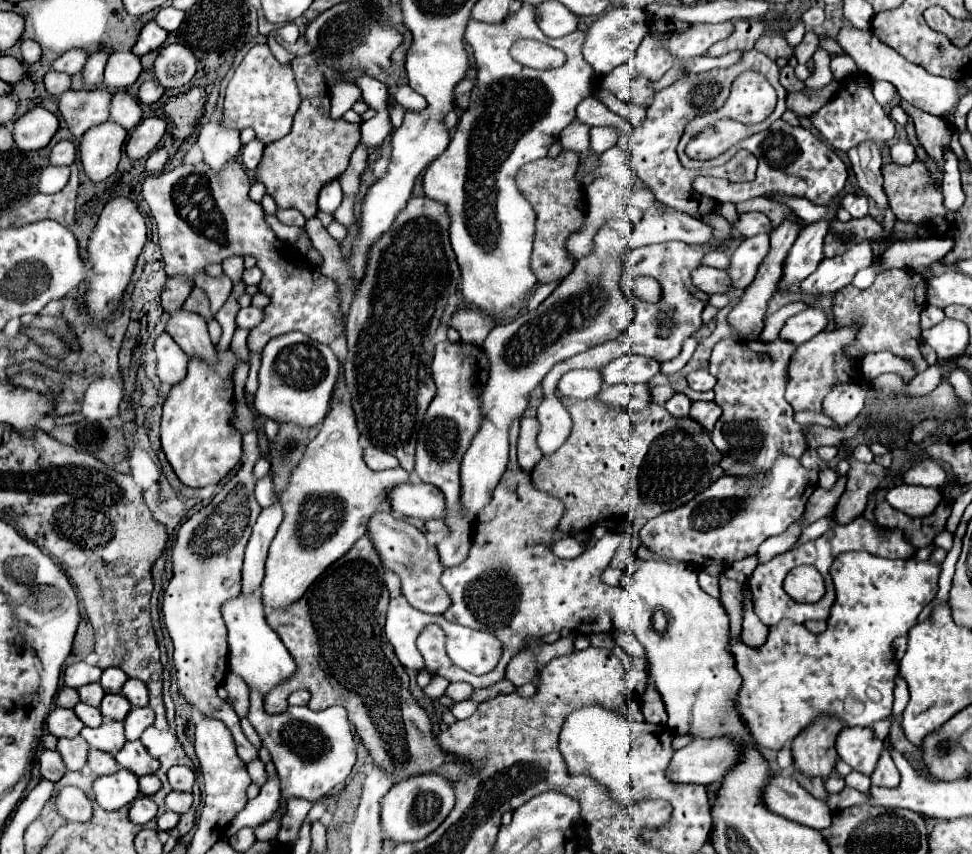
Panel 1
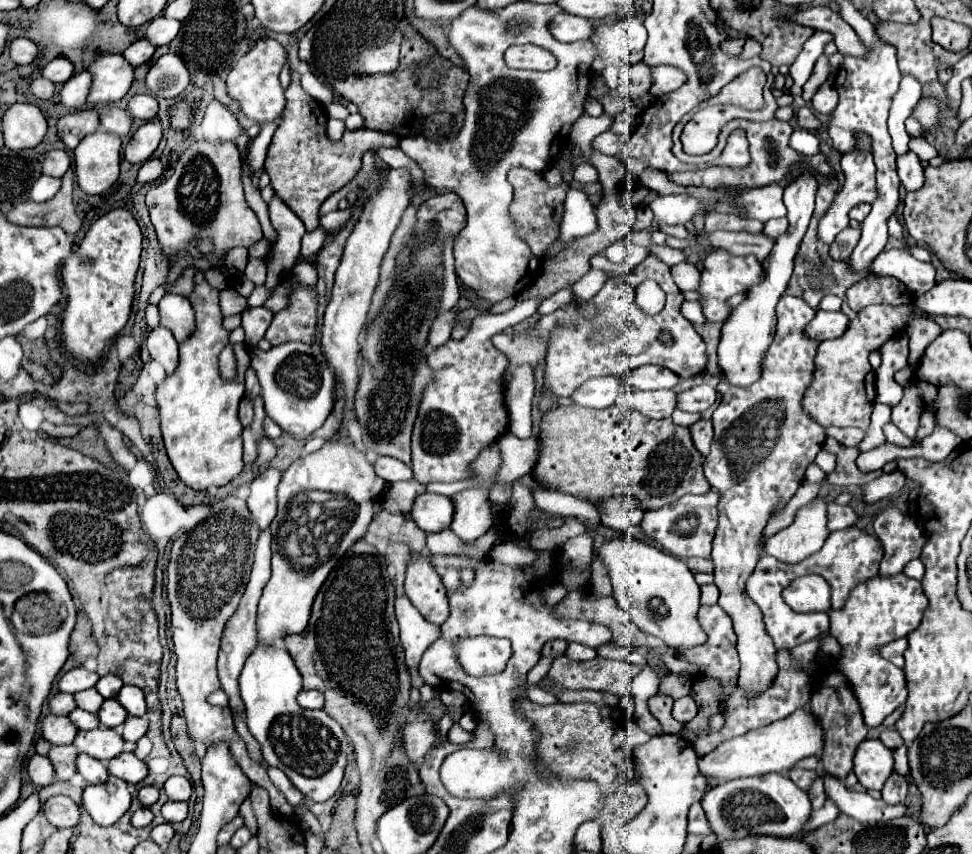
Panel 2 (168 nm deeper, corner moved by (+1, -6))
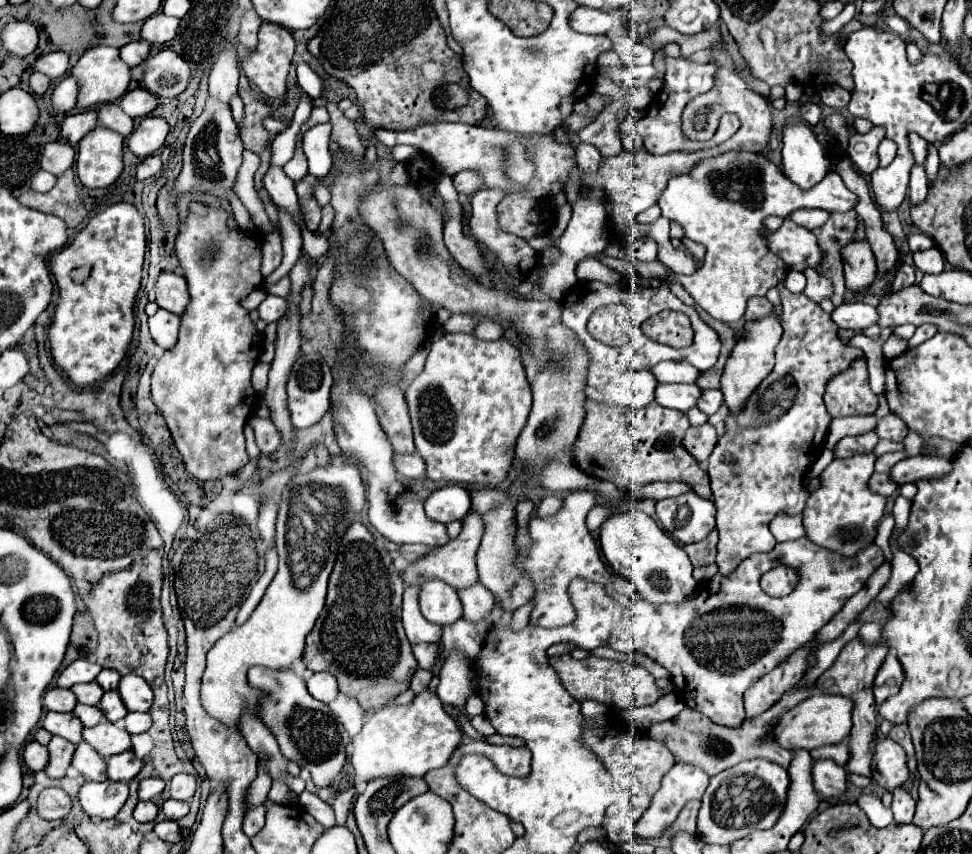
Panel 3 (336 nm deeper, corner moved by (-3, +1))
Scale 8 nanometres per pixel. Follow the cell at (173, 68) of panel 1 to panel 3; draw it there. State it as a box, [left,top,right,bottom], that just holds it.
[144,49,188,97]

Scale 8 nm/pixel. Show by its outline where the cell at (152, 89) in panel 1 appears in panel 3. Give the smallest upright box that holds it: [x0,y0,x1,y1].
[120,89,158,119]

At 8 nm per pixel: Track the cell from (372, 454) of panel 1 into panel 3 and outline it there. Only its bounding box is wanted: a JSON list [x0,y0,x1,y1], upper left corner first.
[394,453,426,479]

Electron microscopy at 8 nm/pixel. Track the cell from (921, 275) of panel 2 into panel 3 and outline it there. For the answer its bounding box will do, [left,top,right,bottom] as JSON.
[914,247,944,273]

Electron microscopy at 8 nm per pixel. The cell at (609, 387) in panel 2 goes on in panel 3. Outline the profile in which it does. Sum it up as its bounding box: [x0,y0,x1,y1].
[600,371,658,409]

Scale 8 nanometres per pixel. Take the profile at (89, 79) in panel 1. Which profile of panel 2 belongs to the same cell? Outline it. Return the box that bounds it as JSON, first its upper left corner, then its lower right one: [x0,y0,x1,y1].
[60,70,92,108]

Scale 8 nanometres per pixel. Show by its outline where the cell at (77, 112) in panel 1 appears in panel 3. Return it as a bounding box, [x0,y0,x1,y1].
[62,111,98,143]

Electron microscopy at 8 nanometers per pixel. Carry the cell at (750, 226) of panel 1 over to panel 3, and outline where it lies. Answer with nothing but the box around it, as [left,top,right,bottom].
[790,209,830,229]

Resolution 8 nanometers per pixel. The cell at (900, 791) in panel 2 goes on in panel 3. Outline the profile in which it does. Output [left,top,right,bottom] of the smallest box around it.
[892,789,916,823]

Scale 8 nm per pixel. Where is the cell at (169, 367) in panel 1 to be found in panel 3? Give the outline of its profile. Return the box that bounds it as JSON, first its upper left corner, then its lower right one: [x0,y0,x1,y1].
[150,309,180,349]

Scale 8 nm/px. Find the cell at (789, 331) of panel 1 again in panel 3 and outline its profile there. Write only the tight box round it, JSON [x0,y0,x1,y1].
[832,301,878,329]

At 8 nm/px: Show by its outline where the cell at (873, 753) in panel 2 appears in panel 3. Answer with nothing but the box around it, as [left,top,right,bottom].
[874,739,910,791]

